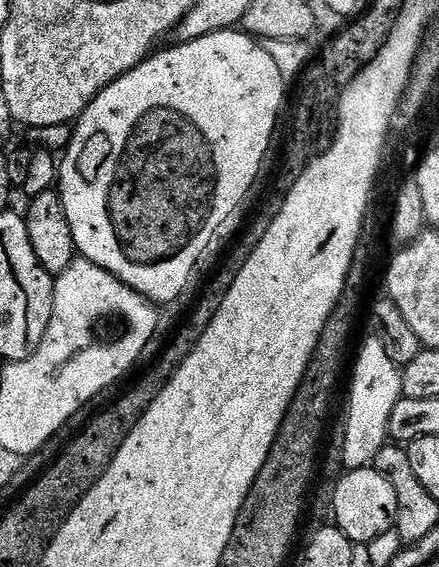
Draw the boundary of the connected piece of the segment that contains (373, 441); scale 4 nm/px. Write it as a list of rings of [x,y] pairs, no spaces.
[[[371,338],[363,344],[355,360],[355,373],[351,376],[351,397],[347,400],[347,425],[343,428],[343,468],[372,467],[377,454],[389,437],[389,414],[403,396],[403,378],[400,365],[385,354],[385,346],[378,338]]]

